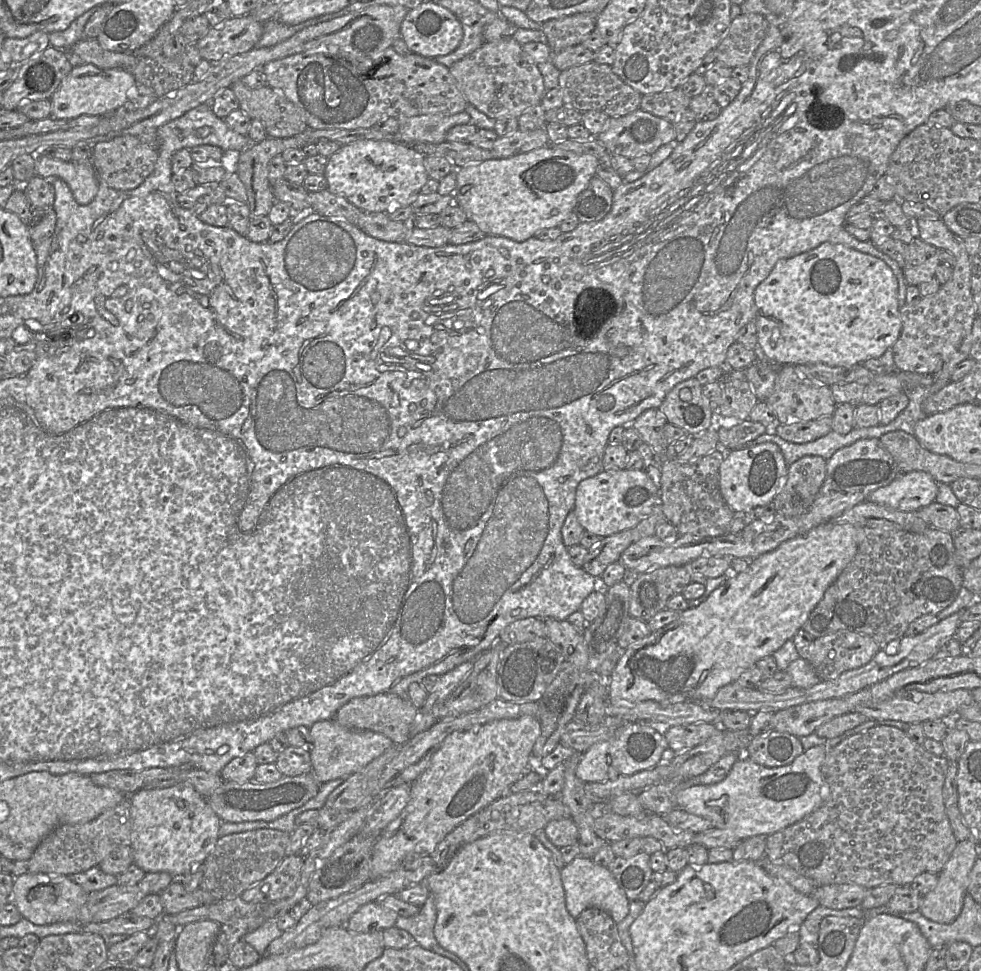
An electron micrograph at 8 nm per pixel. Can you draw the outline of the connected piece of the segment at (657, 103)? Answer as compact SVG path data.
M680 88L642 95L640 108L670 123L676 120L690 105L691 98Z

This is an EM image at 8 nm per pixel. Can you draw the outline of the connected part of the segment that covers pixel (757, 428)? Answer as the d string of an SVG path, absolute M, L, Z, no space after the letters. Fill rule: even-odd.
M735 418L722 419L724 426L718 430L718 441L726 454L738 448L752 446L749 445L750 442L767 432L767 427L760 422L753 422L749 419L744 421Z

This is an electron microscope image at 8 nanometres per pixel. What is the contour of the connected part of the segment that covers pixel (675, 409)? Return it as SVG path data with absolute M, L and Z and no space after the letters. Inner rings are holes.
M695 377L675 384L658 410L664 414L668 423L684 429L690 435L708 430L714 413L702 394L702 385Z

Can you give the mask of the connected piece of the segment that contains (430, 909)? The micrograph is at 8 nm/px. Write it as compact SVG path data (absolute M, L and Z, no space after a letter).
M430 892L424 905L420 907L418 914L411 917L399 915L395 925L410 933L418 945L434 952L433 948L438 944L434 936L436 919L437 910L434 904L434 896Z

